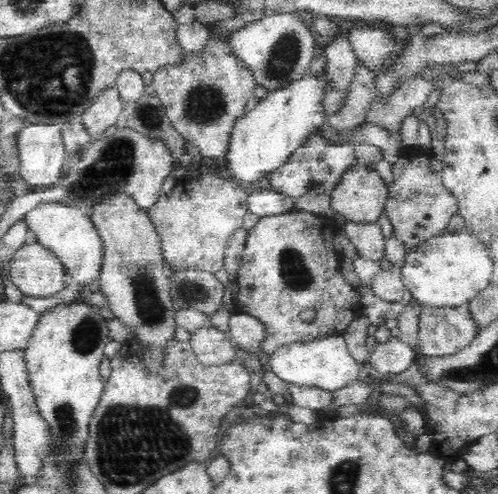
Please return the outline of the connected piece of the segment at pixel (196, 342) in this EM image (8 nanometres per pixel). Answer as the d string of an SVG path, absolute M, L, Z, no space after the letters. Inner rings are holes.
M210 323L193 333L189 343L197 362L203 366L221 366L234 362L235 345Z

